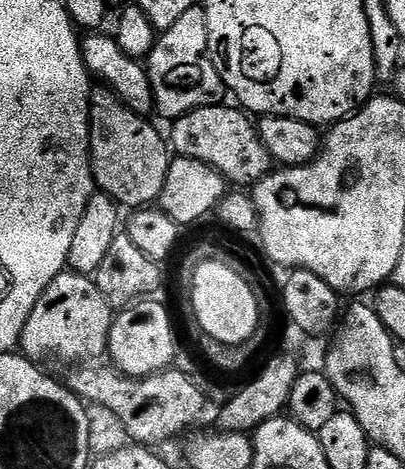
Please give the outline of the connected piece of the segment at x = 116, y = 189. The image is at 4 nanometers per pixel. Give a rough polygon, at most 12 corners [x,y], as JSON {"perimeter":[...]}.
{"perimeter":[[93,90],[92,181],[155,204],[170,147],[113,91]]}

